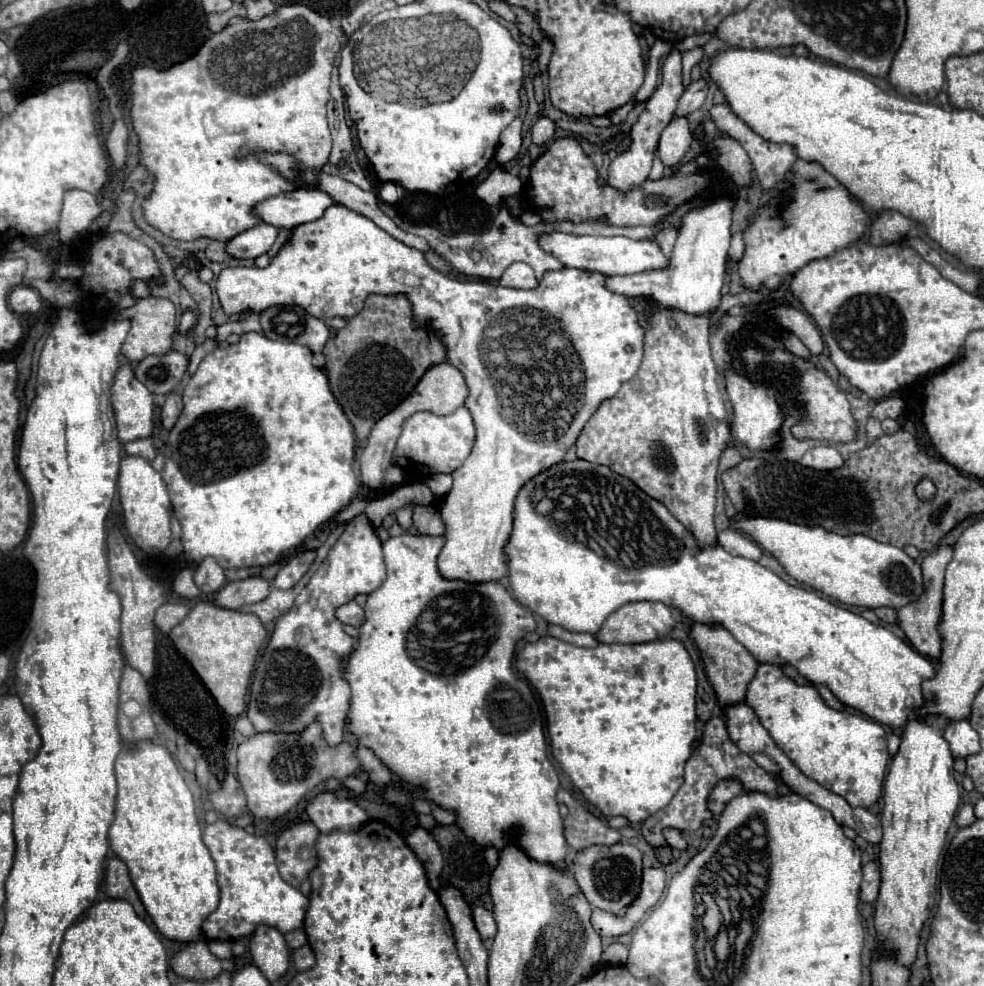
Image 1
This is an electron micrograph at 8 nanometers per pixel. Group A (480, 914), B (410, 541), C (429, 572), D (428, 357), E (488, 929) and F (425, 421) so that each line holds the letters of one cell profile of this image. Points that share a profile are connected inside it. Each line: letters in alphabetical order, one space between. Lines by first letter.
A E
B C
D
F

